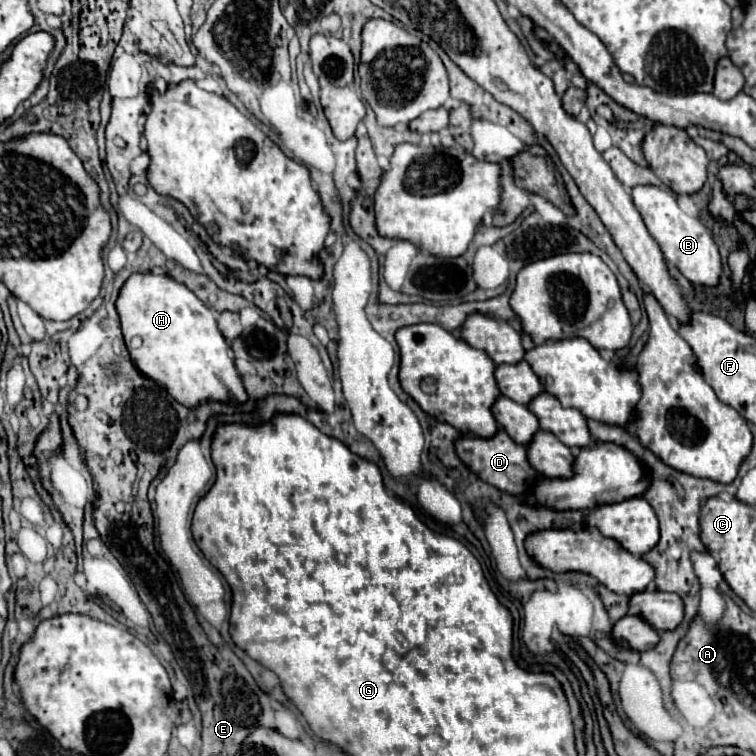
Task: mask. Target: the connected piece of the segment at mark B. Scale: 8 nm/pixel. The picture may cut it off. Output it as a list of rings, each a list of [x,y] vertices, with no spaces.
[[[639,186],[639,188],[633,188],[631,196],[649,234],[661,246],[661,252],[667,258],[667,262],[673,264],[695,286],[707,286],[707,288],[719,286],[723,276],[723,262],[721,262],[719,246],[715,244],[707,226],[699,218],[685,214],[679,208],[675,196],[671,192],[663,192],[661,188]]]

